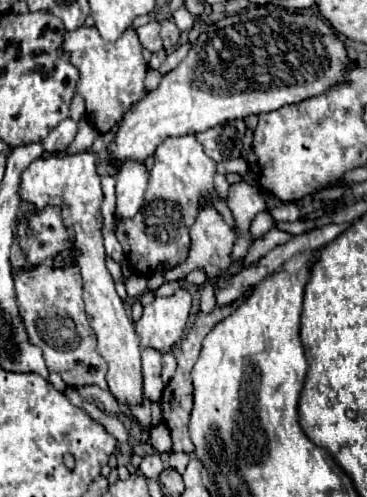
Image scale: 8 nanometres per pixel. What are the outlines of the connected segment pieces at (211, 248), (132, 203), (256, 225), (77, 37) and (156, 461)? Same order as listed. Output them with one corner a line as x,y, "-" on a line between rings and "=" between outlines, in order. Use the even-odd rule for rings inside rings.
203,198
201,204
199,204
197,220
195,220
195,224
191,228
191,250
189,250
189,256
177,268
167,270
165,272
165,280
171,280
171,272
189,272
189,270
195,270
195,268
203,268
211,280
217,278
221,272
225,272
231,266
229,254
231,254
233,244
235,244
233,230
225,224
225,220
221,218
221,214
215,210
213,202
207,200
207,198
=
125,160
117,178
117,216
131,218
139,212
147,190
149,170
145,162
=
263,210
263,212
259,212
259,214
251,220
249,234
251,234
251,238
253,238
253,240
257,240
257,238
265,236
273,226
275,226
275,220
269,216
269,212
267,212
267,210
=
81,26
79,30
69,32
65,36
61,50
69,56
69,62
79,70
79,82
75,92
85,100
87,116
99,132
111,130
123,118
129,106
145,96
143,80
147,74
147,64
143,60
141,44
133,28
129,28
117,42
111,44
99,36
99,30
95,26
=
159,454
145,456
145,458
143,458
143,462
141,462
141,466
139,466
139,470
141,470
147,478
157,480
157,476
159,476
159,474
161,474
161,470
163,470
163,464
161,464

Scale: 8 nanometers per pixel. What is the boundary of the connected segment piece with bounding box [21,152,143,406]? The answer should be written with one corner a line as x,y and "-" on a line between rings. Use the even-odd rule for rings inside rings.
57,152
49,154
47,158
37,158
29,164
29,168
23,172
21,178
21,200
29,200
35,206
45,206
45,204
57,204
61,206
61,216
65,220
65,226
71,232
71,240
75,248
79,250
79,258
75,258
75,264
81,268
81,276
85,282
85,312
89,316
89,324
97,334
97,350
101,356
105,356
109,364
107,372
107,384
109,392
117,398
119,404
127,406
137,406
143,402
143,376
141,376
141,354
139,354
139,336
135,334
133,322
125,314
123,300
115,292
113,278
109,270
105,268
105,248
103,248
103,216
101,216
101,202
103,202
103,190
101,190
101,176
97,172
99,156
95,152
77,152
77,154
63,154
59,156

